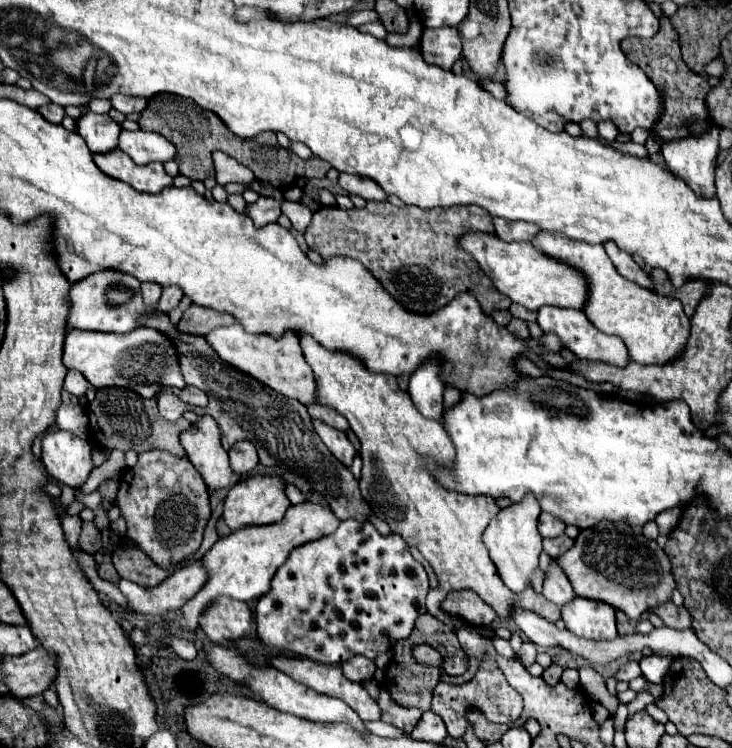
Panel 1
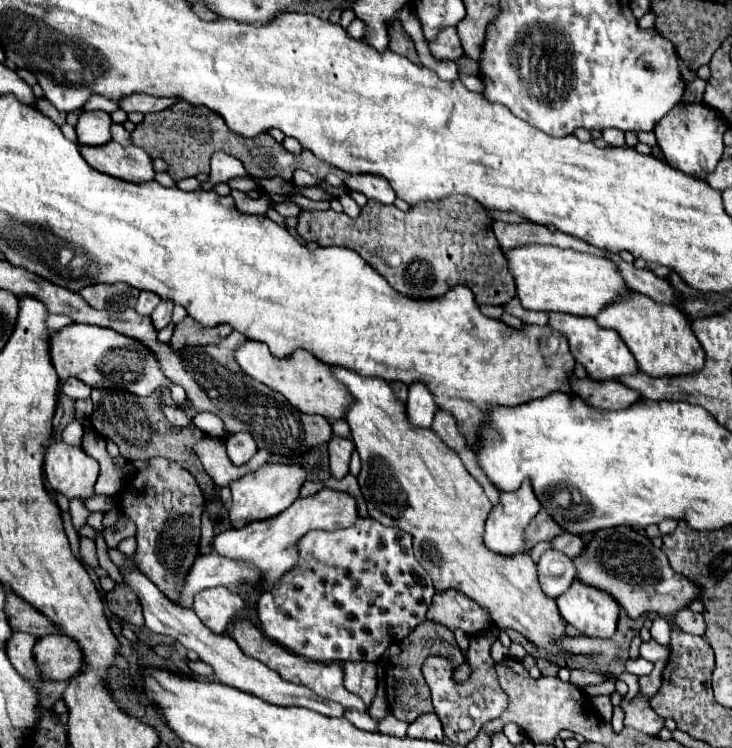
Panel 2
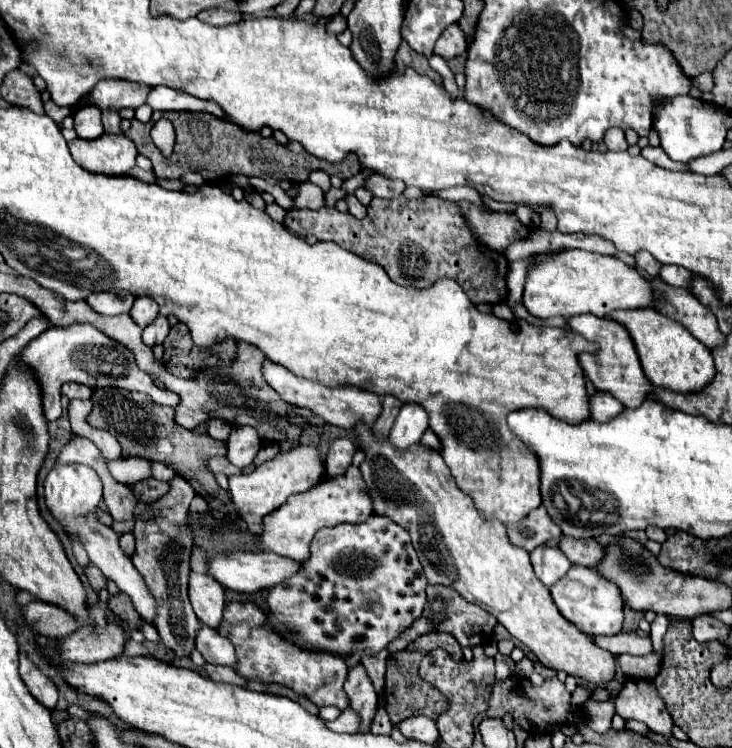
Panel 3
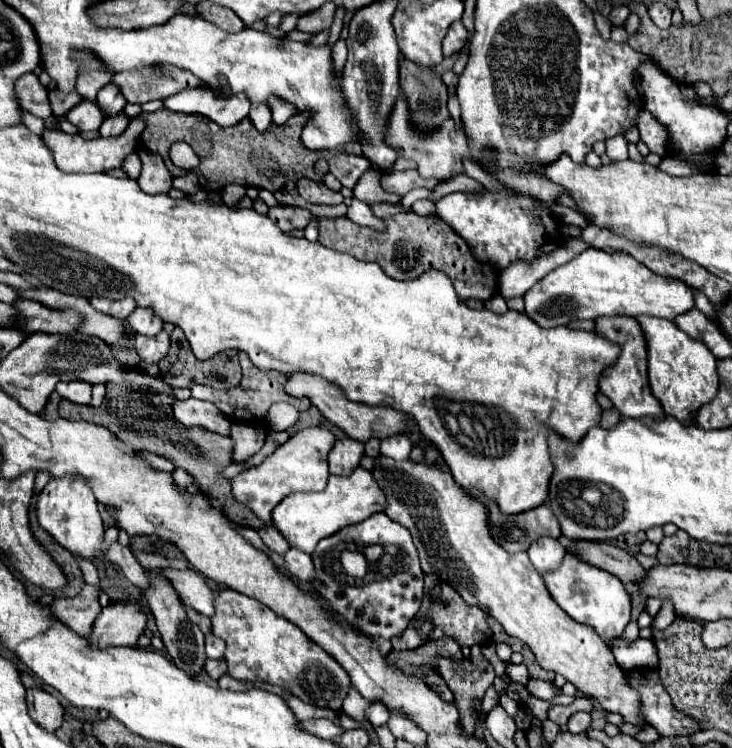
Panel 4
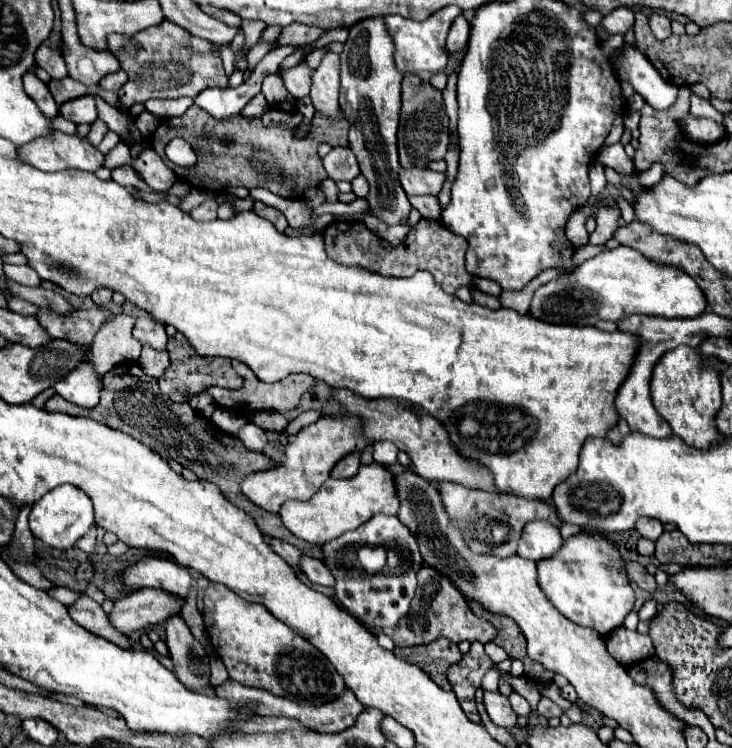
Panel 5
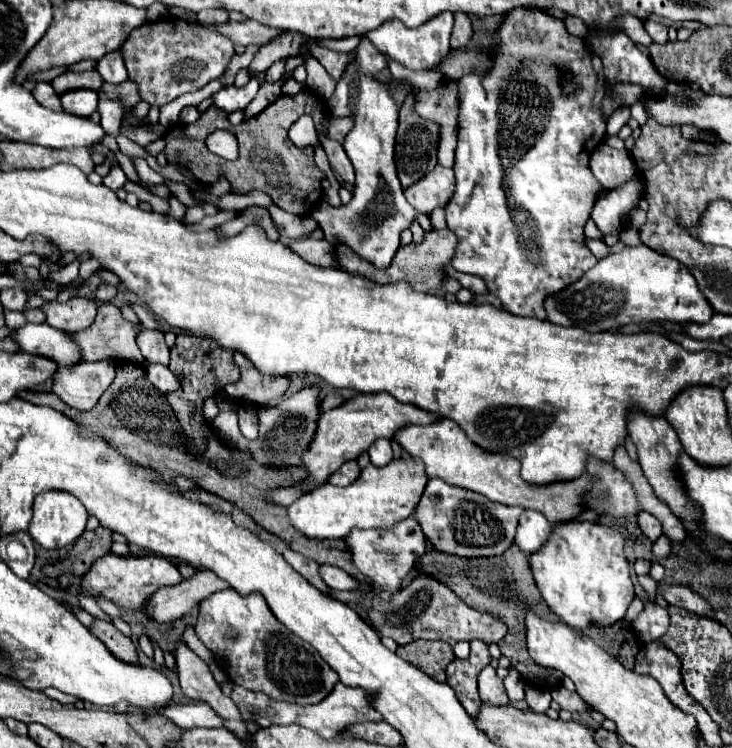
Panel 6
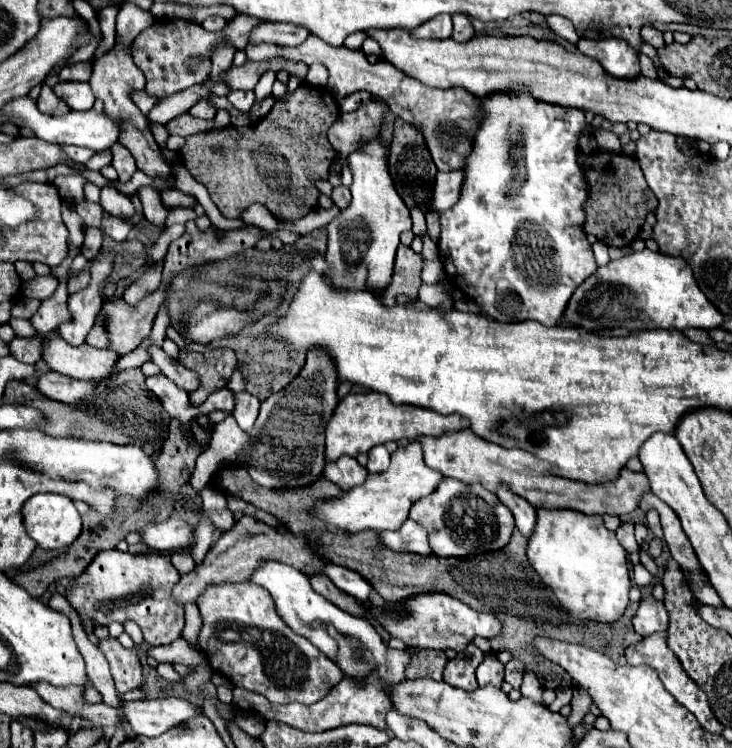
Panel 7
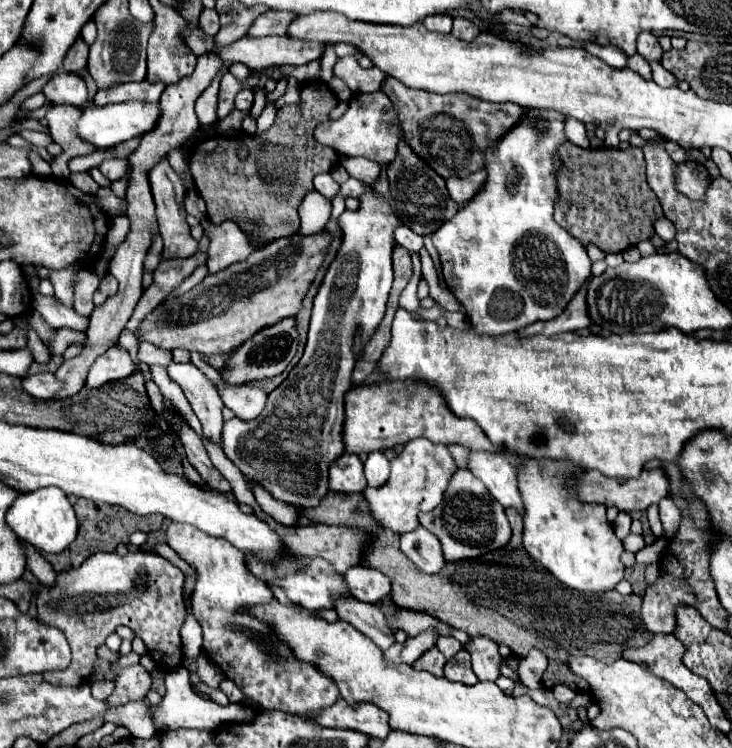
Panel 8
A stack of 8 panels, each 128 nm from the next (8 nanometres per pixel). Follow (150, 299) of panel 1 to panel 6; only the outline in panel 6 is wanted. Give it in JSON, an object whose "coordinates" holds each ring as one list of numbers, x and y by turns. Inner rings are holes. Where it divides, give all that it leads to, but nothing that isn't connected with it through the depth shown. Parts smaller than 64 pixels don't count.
{"coordinates":[[142,328,140,336,136,336,136,342,140,346,142,356,148,362,160,362,160,364,168,364,168,346,164,342,164,334,160,330,148,330]]}

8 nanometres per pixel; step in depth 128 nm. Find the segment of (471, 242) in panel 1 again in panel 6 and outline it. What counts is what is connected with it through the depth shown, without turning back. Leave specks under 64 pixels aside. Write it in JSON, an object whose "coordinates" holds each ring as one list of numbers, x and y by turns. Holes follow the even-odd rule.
{"coordinates":[[626,246,622,252,608,254,598,260,580,280,564,290,544,298,548,322,558,326,580,326,588,332,616,330,642,320,658,322,708,322,714,314,712,306,700,292,688,268,648,246]]}

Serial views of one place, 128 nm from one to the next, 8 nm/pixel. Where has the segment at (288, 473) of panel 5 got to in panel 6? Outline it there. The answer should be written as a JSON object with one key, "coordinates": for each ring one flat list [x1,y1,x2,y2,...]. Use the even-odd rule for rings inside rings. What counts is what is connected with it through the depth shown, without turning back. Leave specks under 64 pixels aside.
{"coordinates":[[384,392,358,394,350,400,346,400,340,408,334,408,334,410,324,412,320,416,318,430,316,430,312,442,308,444,308,448,304,450,302,460,300,460,300,466,306,470,306,478,290,488,266,490,264,498,268,498,268,502,278,504,278,506,290,506,292,502,296,502,296,498,304,496,308,490,328,482,330,474,334,474,344,462,354,460,362,452,366,452,374,440,392,438,392,434,406,424,426,424,426,422,434,422,438,418,440,416,426,412,426,410,420,410,418,406,396,402,396,398,392,398,390,394,384,394]]}

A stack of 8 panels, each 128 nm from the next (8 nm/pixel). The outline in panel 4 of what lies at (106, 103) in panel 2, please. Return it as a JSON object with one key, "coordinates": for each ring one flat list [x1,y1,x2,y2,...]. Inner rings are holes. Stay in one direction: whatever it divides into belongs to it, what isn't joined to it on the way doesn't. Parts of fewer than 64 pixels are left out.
{"coordinates":[[156,66,150,70,132,70,118,72,112,78,112,84,118,84,122,96,132,104,144,104,150,100,162,100,174,92,180,92,186,86,186,74,190,72,172,68,172,66]]}

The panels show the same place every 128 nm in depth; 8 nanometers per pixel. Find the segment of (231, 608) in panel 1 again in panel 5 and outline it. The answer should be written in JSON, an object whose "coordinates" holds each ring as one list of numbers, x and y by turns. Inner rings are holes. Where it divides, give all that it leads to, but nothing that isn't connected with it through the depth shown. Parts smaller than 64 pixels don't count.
{"coordinates":[[142,558,138,564,128,568,122,574,122,580,126,586,132,590,152,586,152,588,162,588,166,592,176,592,182,598,188,596,192,588,192,574,188,568,164,560,164,558]]}

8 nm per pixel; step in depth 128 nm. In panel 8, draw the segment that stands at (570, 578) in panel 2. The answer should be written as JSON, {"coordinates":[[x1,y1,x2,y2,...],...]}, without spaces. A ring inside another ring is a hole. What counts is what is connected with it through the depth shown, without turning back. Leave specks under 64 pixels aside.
{"coordinates":[[474,452,468,466,470,472,486,484,488,492,504,508,514,508,520,516,524,516,524,502,518,490,518,480,506,458,494,456,492,452]]}

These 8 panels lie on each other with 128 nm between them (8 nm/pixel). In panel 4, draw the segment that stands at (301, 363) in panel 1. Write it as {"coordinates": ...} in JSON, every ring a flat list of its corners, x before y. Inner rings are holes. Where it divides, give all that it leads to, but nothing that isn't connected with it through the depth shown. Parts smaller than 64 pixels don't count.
{"coordinates":[[292,372,288,374,288,380,284,384,284,390,288,390,290,396,294,398,310,398,312,404,322,412,322,416,338,426,340,430,344,430,352,440,358,442,366,442,370,438,386,438,396,434,400,428,404,428,404,414,390,408,390,406,368,406,368,404,360,404,360,402,352,402,348,400,340,388,336,388,332,382,320,378,320,376,312,376,312,374,304,374,304,372]]}

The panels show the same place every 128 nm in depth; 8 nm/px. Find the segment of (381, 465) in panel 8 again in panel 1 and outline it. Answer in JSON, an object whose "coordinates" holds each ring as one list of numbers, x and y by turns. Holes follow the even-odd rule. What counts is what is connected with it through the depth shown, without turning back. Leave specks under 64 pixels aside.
{"coordinates":[[428,356,418,370,410,376,408,392,414,406,426,418,440,420,444,412,442,394,444,394,444,360,440,356]]}

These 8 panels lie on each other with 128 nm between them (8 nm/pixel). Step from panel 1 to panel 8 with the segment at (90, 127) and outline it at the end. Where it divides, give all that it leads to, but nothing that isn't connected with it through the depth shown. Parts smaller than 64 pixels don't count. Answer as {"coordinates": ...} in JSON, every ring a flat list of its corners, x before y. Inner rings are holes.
{"coordinates":[[58,72,42,92,52,104,72,104,80,108,88,102,88,86,78,74]]}

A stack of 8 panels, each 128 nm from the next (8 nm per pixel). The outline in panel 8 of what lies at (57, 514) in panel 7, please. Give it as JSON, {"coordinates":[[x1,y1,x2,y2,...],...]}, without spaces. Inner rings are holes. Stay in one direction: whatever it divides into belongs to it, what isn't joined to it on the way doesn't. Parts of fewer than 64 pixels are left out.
{"coordinates":[[40,488,34,492,22,494,12,504,12,508,8,508,6,522,20,538,24,538,24,542,36,546,36,550,40,552,52,552,52,554,62,552,74,542,78,534,78,518,76,518,74,506,68,502,66,494,60,488]]}

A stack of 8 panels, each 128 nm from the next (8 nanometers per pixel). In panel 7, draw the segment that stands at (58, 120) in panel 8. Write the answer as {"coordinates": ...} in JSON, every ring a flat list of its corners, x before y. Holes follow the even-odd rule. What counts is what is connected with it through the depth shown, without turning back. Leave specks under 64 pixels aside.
{"coordinates":[[42,84,42,92,38,96,38,110,44,114,66,114,70,108,60,98,56,98,48,84]]}

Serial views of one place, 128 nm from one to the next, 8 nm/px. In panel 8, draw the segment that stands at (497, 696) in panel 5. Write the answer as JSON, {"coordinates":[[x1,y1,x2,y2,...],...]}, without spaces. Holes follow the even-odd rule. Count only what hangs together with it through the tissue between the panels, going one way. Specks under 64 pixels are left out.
{"coordinates":[[476,636,470,644,464,646,472,656,472,668,478,680,496,680,500,676,500,666,504,658,498,652,498,644,488,636]]}

